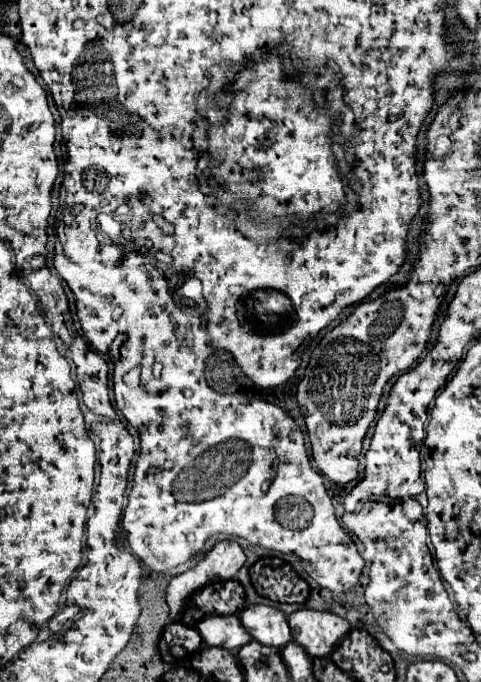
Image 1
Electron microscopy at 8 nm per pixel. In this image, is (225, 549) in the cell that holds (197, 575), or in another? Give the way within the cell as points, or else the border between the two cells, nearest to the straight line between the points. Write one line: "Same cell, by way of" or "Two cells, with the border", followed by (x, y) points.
Same cell, by way of (214, 557)

